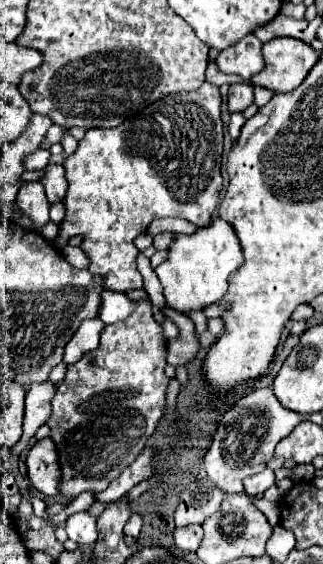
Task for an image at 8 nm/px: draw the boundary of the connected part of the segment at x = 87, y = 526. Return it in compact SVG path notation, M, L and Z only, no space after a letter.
M78 512L78 514L72 514L66 524L66 534L70 540L78 542L80 546L84 544L94 544L96 538L98 538L98 532L96 532L96 520L90 518L86 512Z

